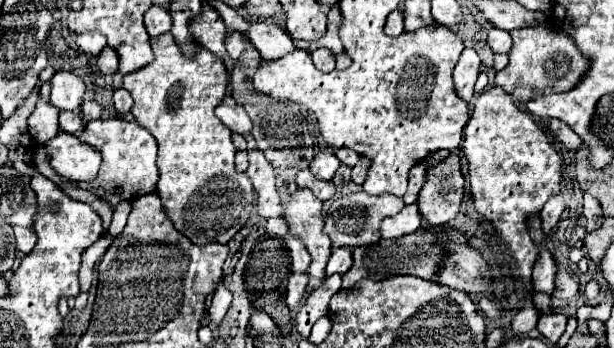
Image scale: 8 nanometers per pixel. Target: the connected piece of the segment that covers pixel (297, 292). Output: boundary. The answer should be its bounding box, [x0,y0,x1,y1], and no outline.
[287,273,309,309]

